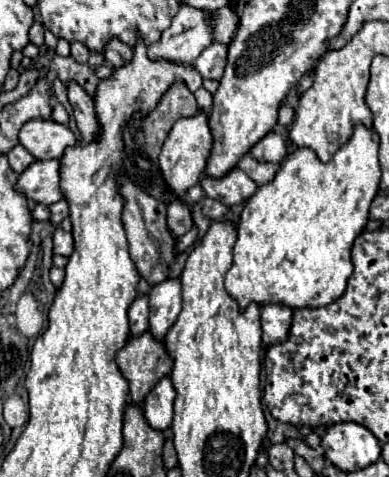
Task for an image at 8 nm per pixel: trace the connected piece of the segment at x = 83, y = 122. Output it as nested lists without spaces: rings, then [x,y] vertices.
[[[73,80],[67,84],[67,96],[69,96],[69,102],[73,106],[73,118],[77,122],[77,128],[81,132],[83,140],[89,142],[99,132],[97,116],[93,112],[93,98]]]

